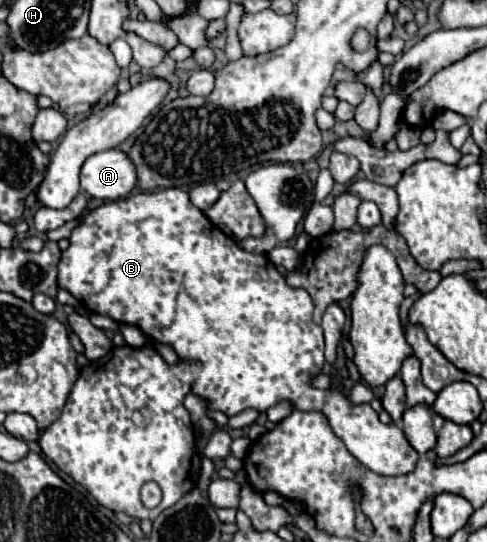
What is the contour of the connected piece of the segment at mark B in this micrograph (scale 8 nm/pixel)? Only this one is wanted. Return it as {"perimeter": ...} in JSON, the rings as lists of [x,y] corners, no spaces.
{"perimeter":[[[177,187],[171,189],[163,189],[163,191],[155,191],[155,193],[137,193],[133,197],[127,199],[117,199],[117,201],[109,201],[99,205],[97,209],[87,211],[79,225],[73,229],[71,237],[69,237],[69,249],[63,251],[61,261],[59,261],[59,277],[57,277],[57,285],[61,289],[67,289],[75,299],[79,299],[81,303],[85,303],[87,309],[91,309],[93,313],[101,313],[111,317],[117,323],[127,323],[127,325],[135,325],[139,327],[149,339],[157,341],[157,343],[165,343],[171,345],[175,349],[175,353],[179,355],[179,359],[183,361],[191,361],[191,363],[201,363],[201,371],[197,375],[197,379],[191,385],[191,393],[205,399],[207,407],[225,413],[227,417],[237,415],[245,409],[257,409],[259,413],[265,413],[269,407],[273,407],[279,401],[291,401],[295,405],[295,409],[299,411],[321,411],[327,417],[327,423],[331,427],[331,431],[345,443],[345,447],[349,449],[349,453],[353,457],[357,457],[367,469],[379,473],[379,475],[405,475],[411,473],[415,469],[417,463],[417,451],[409,445],[409,441],[405,439],[403,431],[391,423],[391,425],[383,425],[379,421],[379,415],[371,409],[369,403],[363,405],[355,405],[349,401],[349,397],[343,393],[343,389],[339,387],[339,391],[321,391],[315,389],[311,385],[311,377],[319,375],[323,369],[323,329],[319,325],[313,323],[313,299],[311,295],[301,289],[301,287],[289,287],[285,283],[285,277],[275,269],[275,265],[271,263],[271,259],[263,253],[249,253],[245,249],[241,249],[231,237],[227,237],[221,229],[217,229],[201,209],[197,209],[191,201],[189,195]]]}

